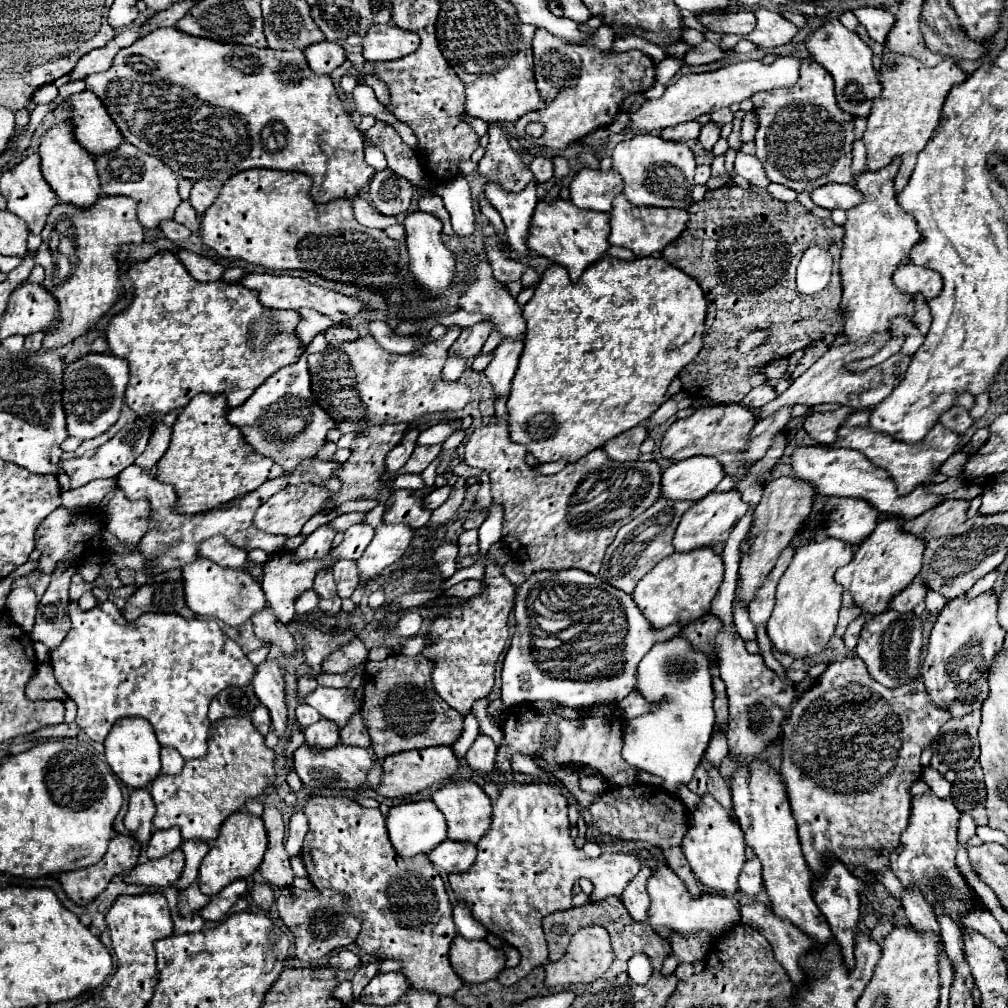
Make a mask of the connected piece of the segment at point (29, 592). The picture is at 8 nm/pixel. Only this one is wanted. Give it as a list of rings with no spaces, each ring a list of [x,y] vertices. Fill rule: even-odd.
[[[14,588],[6,600],[6,614],[8,618],[18,624],[26,634],[32,630],[34,614],[36,614],[38,598],[32,588]]]

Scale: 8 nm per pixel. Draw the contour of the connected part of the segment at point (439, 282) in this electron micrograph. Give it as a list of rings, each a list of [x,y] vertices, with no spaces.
[[[414,212],[404,218],[404,230],[408,236],[406,244],[408,244],[408,252],[410,252],[408,268],[410,268],[410,274],[414,276],[414,280],[418,282],[418,286],[426,294],[432,294],[432,296],[450,288],[450,282],[456,272],[454,270],[454,256],[440,240],[440,232],[442,232],[440,220],[427,212]]]

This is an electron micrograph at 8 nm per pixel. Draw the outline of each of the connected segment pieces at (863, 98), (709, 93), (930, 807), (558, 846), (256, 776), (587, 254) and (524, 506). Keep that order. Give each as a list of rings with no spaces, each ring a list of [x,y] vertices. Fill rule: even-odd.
[[[830,20],[808,36],[806,50],[818,64],[822,64],[832,74],[840,108],[852,112],[854,118],[868,116],[872,100],[880,96],[880,82],[876,70],[872,68],[872,50],[858,38],[858,34],[842,26],[838,20]]]
[[[776,58],[774,64],[766,66],[764,62],[750,60],[730,64],[716,72],[706,74],[688,74],[670,84],[662,98],[646,100],[634,114],[630,114],[628,128],[634,132],[654,132],[664,130],[668,126],[676,126],[688,120],[696,120],[702,114],[712,114],[720,108],[728,108],[732,104],[740,104],[742,100],[750,98],[754,92],[776,88],[776,86],[792,86],[800,76],[800,58]]]
[[[934,792],[914,796],[910,824],[900,836],[900,846],[892,850],[890,868],[904,886],[918,886],[930,906],[936,900],[944,902],[948,912],[952,912],[952,916],[956,916],[956,922],[960,924],[960,912],[956,912],[956,904],[960,904],[960,896],[964,896],[968,884],[962,880],[960,870],[956,868],[954,862],[958,844],[956,842],[958,820],[960,812],[954,806],[952,798],[938,798]]]
[[[532,782],[532,784],[504,784],[500,788],[500,796],[492,804],[492,824],[486,834],[478,842],[478,856],[476,862],[470,866],[468,872],[450,874],[450,888],[458,900],[464,900],[474,918],[486,926],[488,932],[498,934],[508,944],[520,950],[522,960],[514,968],[506,968],[498,982],[504,986],[516,984],[520,978],[530,974],[536,966],[544,966],[548,962],[548,948],[542,932],[542,918],[572,908],[572,886],[580,878],[590,878],[594,882],[592,900],[604,900],[608,896],[620,896],[628,882],[638,874],[640,860],[628,852],[606,852],[598,858],[588,858],[584,850],[574,846],[574,838],[570,836],[570,822],[568,822],[568,798],[564,796],[562,788],[554,782]]]
[[[246,716],[216,720],[210,724],[210,730],[208,730],[208,752],[204,758],[188,760],[180,774],[176,774],[176,776],[160,774],[150,784],[150,794],[156,804],[156,814],[154,814],[152,824],[158,830],[178,826],[182,830],[184,840],[198,838],[198,840],[212,842],[218,838],[224,820],[230,814],[238,812],[246,804],[246,800],[258,798],[266,790],[266,786],[270,784],[272,778],[274,778],[274,752],[264,744],[264,736],[260,732],[256,732],[252,720]]]
[[[556,198],[552,204],[538,200],[536,212],[532,214],[532,224],[528,228],[528,240],[526,246],[540,256],[550,258],[552,262],[562,264],[572,280],[578,280],[582,272],[600,260],[606,250],[610,248],[608,244],[610,236],[610,216],[604,212],[594,212],[594,210],[580,210],[576,208],[570,200]]]
[[[492,422],[476,428],[466,446],[464,462],[474,468],[482,468],[490,476],[492,500],[504,508],[502,540],[510,548],[512,556],[524,564],[524,574],[538,570],[566,570],[580,568],[590,574],[598,574],[606,548],[612,544],[616,532],[640,512],[650,508],[660,498],[660,476],[662,470],[656,462],[616,462],[606,452],[592,450],[588,456],[566,464],[564,470],[552,476],[542,476],[526,464],[526,448],[508,440],[508,424]]]

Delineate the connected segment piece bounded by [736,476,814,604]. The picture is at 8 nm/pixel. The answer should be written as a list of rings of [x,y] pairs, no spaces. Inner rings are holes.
[[[790,476],[770,480],[764,486],[762,500],[754,510],[754,520],[750,530],[752,546],[750,546],[750,552],[740,562],[740,580],[736,588],[736,598],[740,598],[744,604],[752,600],[752,594],[756,594],[756,588],[764,582],[764,576],[768,576],[768,572],[774,568],[780,552],[792,542],[792,538],[800,530],[804,518],[812,510],[812,496],[814,496],[812,484],[798,478],[790,478]]]

